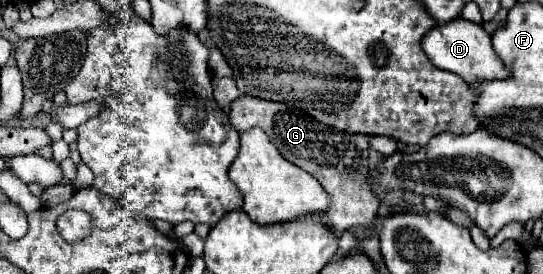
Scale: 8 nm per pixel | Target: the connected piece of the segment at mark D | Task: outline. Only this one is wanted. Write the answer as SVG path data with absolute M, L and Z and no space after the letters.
M452 20L434 26L422 38L422 50L434 64L438 64L438 68L462 76L470 88L474 88L480 82L510 78L508 68L502 64L502 60L492 48L492 36L480 24L474 24L470 20Z

